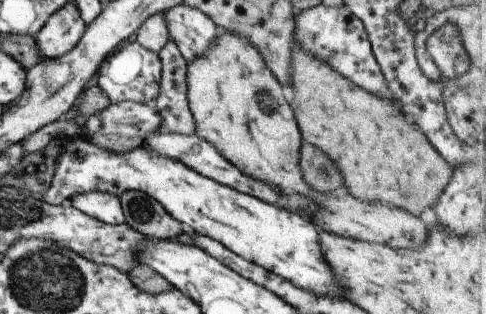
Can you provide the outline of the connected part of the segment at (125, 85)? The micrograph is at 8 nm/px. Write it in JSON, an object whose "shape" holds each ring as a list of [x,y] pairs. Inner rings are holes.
{"shape":[[[131,39],[115,49],[100,64],[101,75],[98,87],[108,96],[110,103],[133,101],[139,104],[153,104],[158,98],[162,64],[158,53],[143,48],[137,41]]]}

